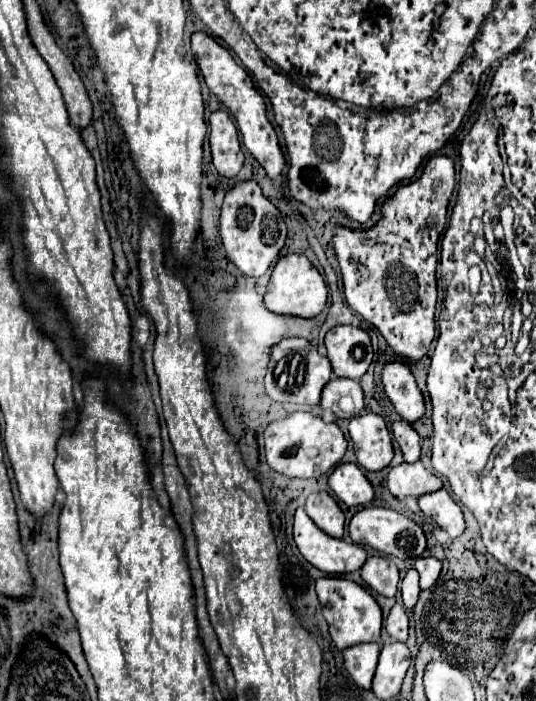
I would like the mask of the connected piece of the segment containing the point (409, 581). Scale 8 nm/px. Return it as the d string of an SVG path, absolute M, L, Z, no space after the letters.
M410 569L402 581L402 601L408 609L412 609L418 601L418 595L420 595L420 585L418 585L418 573L414 569Z

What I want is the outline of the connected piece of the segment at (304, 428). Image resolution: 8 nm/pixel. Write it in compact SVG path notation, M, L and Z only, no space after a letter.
M296 411L266 427L264 451L268 465L286 477L320 477L342 461L346 453L346 437L336 423L324 423L320 417Z

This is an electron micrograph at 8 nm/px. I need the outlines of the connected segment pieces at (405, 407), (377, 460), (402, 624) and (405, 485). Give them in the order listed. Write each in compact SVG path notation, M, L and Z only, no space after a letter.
M388 363L382 371L382 383L396 413L404 421L414 423L424 415L424 397L414 381L414 375L404 363Z
M366 413L350 419L350 439L358 465L366 471L380 471L390 465L394 457L392 437L386 421L376 413Z
M396 603L386 619L386 631L394 641L406 641L408 639L408 615L406 609Z
M422 461L402 463L402 465L390 469L388 489L398 499L404 499L408 495L420 497L420 495L434 493L434 491L442 489L442 481L434 473L426 471Z

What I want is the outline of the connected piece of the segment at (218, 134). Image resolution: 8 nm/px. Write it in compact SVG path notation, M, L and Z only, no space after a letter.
M214 111L210 115L210 151L212 163L222 177L236 177L244 165L244 153L240 151L238 133L232 117L226 111Z

